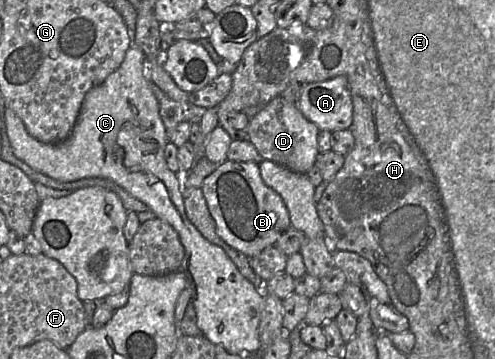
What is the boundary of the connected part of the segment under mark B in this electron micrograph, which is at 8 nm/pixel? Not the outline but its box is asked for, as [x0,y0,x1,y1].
[202,160,291,257]

